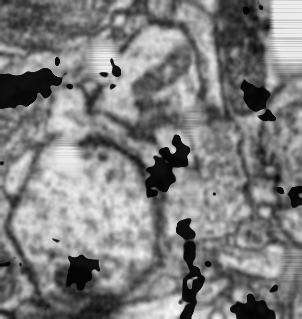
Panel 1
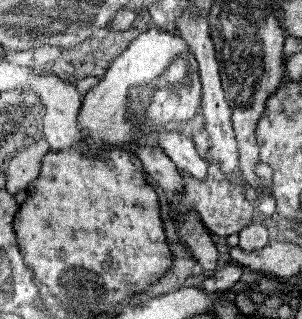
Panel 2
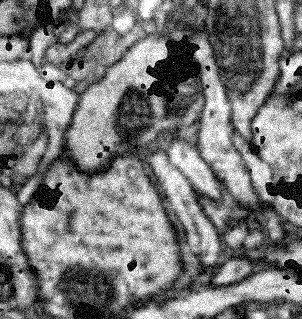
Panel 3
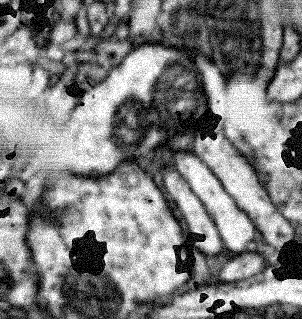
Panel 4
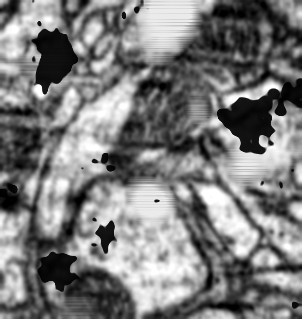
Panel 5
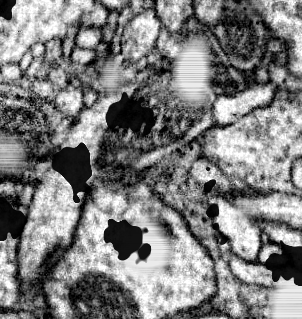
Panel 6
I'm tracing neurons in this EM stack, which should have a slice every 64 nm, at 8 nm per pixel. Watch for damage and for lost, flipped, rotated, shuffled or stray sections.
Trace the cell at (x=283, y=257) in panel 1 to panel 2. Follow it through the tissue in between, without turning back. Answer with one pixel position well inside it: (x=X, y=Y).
(x=281, y=260)

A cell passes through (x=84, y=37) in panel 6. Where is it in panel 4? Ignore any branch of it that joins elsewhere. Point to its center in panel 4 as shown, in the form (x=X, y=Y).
(x=97, y=15)

